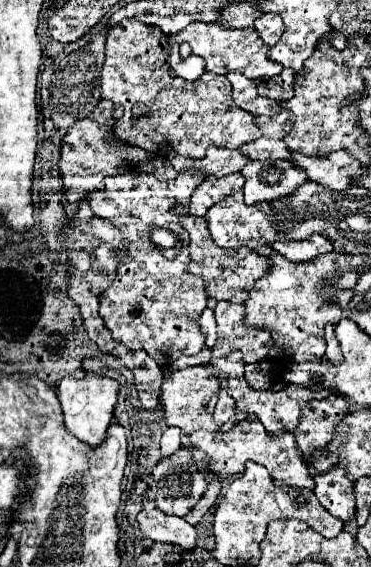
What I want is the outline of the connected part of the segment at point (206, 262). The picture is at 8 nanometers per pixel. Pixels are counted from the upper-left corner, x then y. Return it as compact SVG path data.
M185 215L181 219L181 227L189 233L191 243L189 243L189 255L191 255L191 263L187 265L189 273L195 273L203 279L205 289L209 293L209 297L217 299L217 301L231 301L231 303L243 303L249 295L249 291L253 289L253 283L257 279L261 279L265 275L265 271L269 269L267 257L263 255L255 255L253 251L241 247L239 253L235 253L233 249L221 249L215 245L215 241L211 239L209 233L209 223L205 217L195 217L195 215Z

